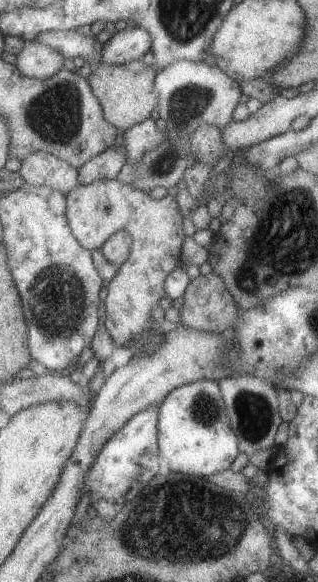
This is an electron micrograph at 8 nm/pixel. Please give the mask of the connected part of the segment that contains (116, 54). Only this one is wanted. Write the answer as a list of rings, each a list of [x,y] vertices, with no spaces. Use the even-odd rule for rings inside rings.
[[[140,27],[116,31],[101,46],[98,64],[110,63],[114,66],[142,59],[149,52],[149,42],[148,33]]]

